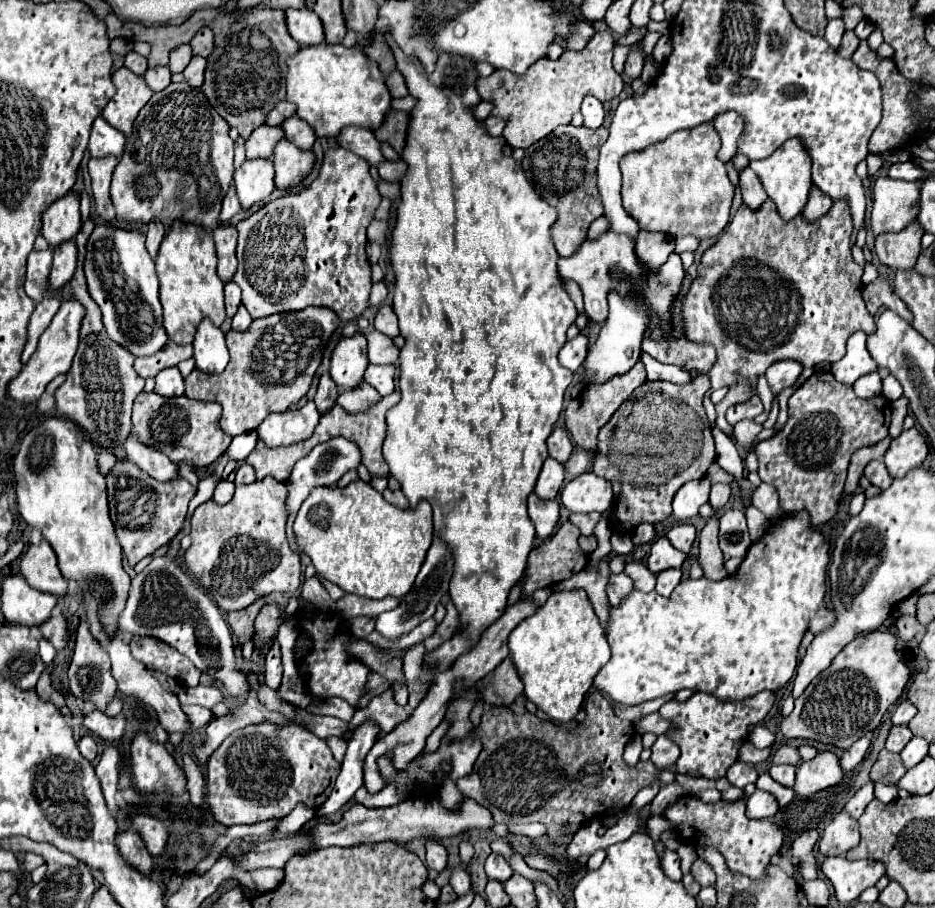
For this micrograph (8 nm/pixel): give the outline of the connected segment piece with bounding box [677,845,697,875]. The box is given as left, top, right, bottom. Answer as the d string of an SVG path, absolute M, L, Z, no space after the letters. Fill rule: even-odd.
M681 845L677 853L679 853L679 857L681 857L681 869L683 869L683 873L687 875L687 873L691 871L691 863L693 863L693 859L697 857L697 853L695 853L695 849L689 847L689 845Z

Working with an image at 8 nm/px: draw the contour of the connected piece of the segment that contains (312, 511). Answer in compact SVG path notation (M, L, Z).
M353 481L345 489L335 485L315 487L303 501L293 523L293 531L299 549L311 557L317 575L339 585L345 593L355 593L369 599L403 597L411 591L433 539L431 505L427 501L419 501L415 509L399 509L387 503L383 495L365 481Z

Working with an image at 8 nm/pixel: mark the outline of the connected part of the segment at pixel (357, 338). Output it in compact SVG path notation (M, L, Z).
M363 333L341 337L331 353L331 377L341 391L351 391L367 369L367 341Z

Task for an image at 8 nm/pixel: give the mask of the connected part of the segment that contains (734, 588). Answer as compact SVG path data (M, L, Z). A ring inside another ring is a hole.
M789 515L775 521L771 529L751 545L737 573L723 581L687 579L671 597L633 589L623 603L609 611L605 629L611 659L595 675L593 687L621 705L639 705L681 689L705 691L721 701L751 697L763 689L777 691L793 677L797 649L809 627L809 617L825 613L825 575L829 565L829 543L807 523L809 515Z

